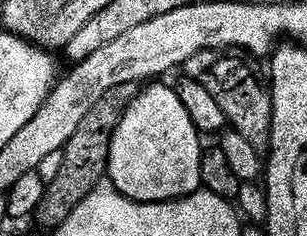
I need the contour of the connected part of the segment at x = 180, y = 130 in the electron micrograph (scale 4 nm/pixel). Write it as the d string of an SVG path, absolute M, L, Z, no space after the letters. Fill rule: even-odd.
M157 81L138 90L111 141L108 182L136 203L168 203L170 199L181 199L202 190L202 136L176 90L163 84Z

